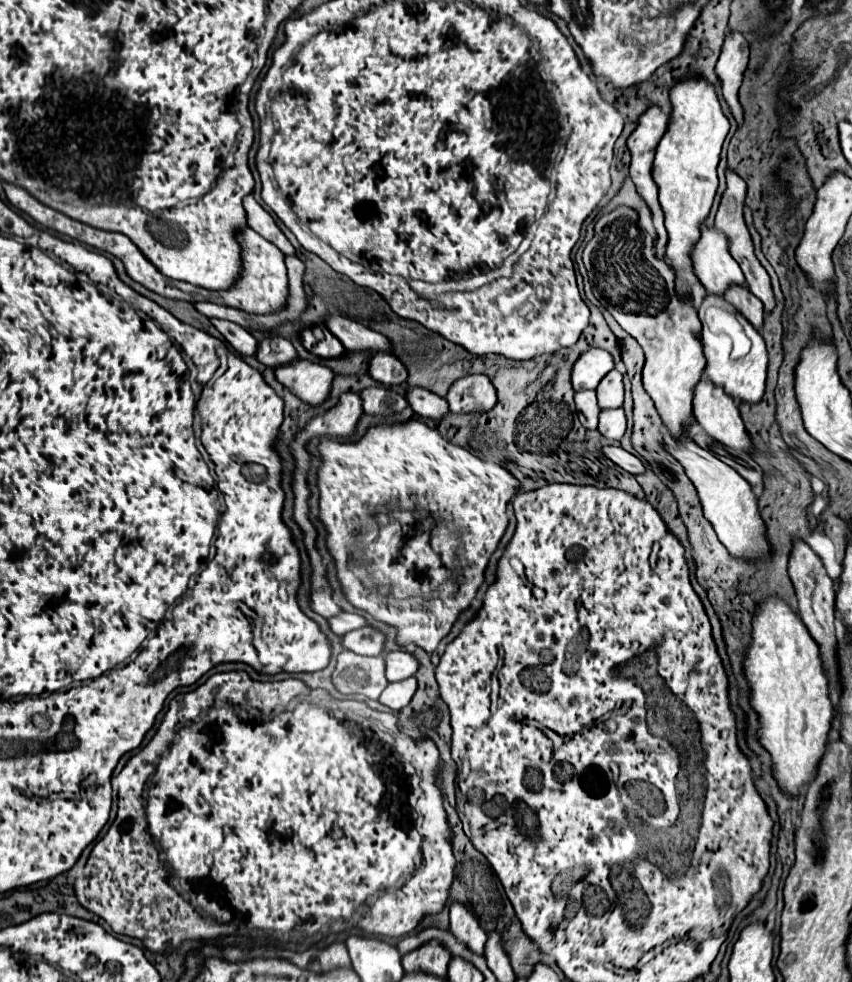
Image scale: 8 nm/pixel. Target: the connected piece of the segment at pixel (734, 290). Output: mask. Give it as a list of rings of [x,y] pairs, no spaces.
[[[732,284],[728,290],[726,290],[726,296],[724,296],[730,304],[734,304],[742,314],[744,318],[748,318],[748,322],[760,330],[762,328],[762,320],[764,320],[764,310],[762,310],[762,302],[758,298],[754,298],[754,294],[750,294],[748,286],[740,286],[740,284]]]

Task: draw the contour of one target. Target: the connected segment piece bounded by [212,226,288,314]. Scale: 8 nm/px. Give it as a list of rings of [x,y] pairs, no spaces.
[[[248,226],[238,242],[242,242],[242,278],[238,278],[238,286],[230,286],[230,290],[212,290],[212,302],[254,314],[268,314],[272,310],[278,310],[280,306],[284,306],[288,296],[288,278],[282,252]]]

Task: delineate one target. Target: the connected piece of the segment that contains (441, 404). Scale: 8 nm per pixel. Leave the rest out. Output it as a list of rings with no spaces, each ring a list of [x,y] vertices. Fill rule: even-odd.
[[[408,388],[406,390],[406,400],[410,404],[410,408],[424,418],[442,418],[448,412],[448,404],[444,398],[434,396],[432,392],[428,392],[426,388]]]

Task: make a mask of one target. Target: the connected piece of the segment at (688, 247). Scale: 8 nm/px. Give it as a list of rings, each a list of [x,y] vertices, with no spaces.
[[[686,76],[670,88],[672,114],[662,136],[656,158],[652,164],[652,178],[660,190],[660,206],[666,216],[668,230],[668,248],[666,256],[672,260],[672,268],[678,274],[678,292],[684,292],[684,298],[692,298],[690,288],[698,282],[690,264],[690,252],[700,238],[700,226],[710,212],[712,198],[718,188],[716,166],[720,158],[722,142],[730,130],[730,122],[722,112],[722,104],[714,86],[702,76]]]

